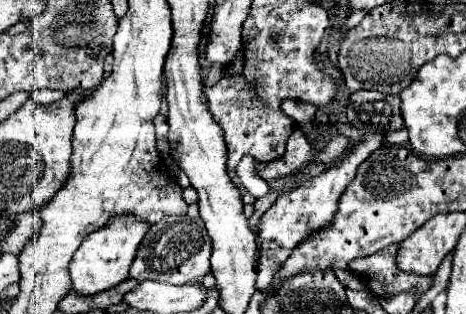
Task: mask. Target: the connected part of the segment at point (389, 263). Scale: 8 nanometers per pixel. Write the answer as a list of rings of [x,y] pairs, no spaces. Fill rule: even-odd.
[[[387,247],[385,251],[377,251],[367,259],[355,259],[351,263],[351,271],[363,275],[367,279],[367,287],[375,297],[395,295],[407,291],[411,287],[419,287],[419,291],[427,291],[433,283],[431,275],[407,275],[395,267],[395,251],[397,247]]]

